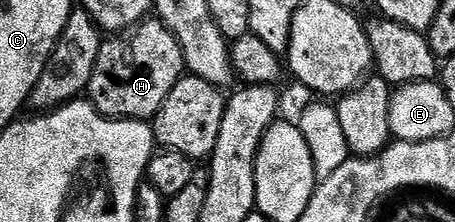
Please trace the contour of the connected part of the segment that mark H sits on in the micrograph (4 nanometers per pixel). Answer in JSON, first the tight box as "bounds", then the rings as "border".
{"bounds":[88,17,187,121],"border":[[[156,17],[146,18],[128,33],[104,40],[99,49],[99,61],[95,61],[95,73],[91,73],[88,102],[108,119],[139,119],[151,121],[163,109],[167,93],[175,89],[187,68],[179,41]]]}

